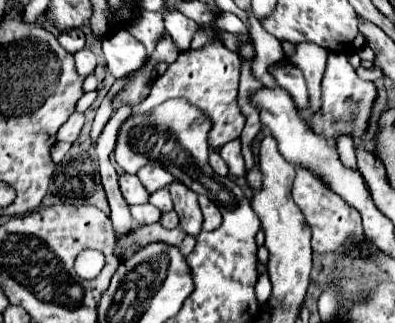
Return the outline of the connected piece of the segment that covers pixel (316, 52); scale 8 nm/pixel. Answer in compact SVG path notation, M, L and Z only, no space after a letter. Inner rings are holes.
M298 45L296 53L290 59L304 73L308 93L310 93L310 109L312 111L318 111L322 105L320 81L322 81L324 69L326 69L326 55L328 55L328 51L318 47L318 45Z

